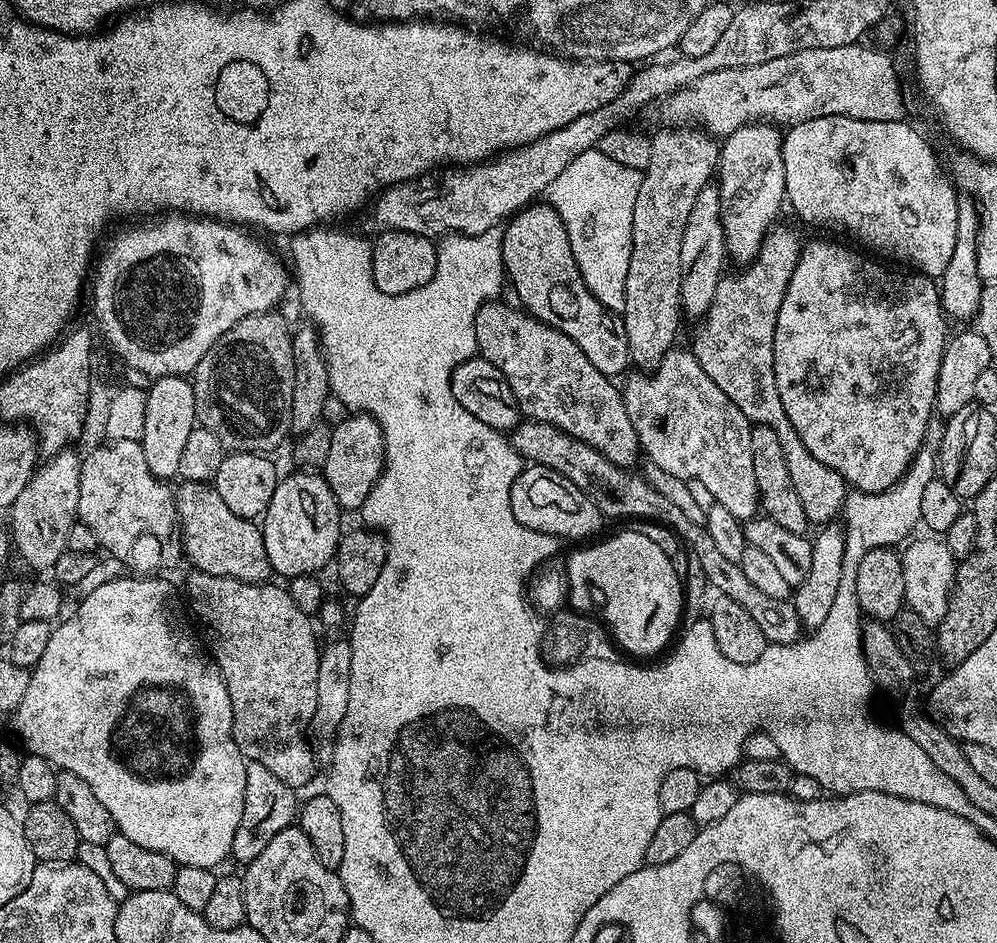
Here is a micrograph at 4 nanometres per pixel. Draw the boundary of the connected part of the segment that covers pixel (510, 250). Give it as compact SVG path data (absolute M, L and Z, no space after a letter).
M533 202L511 217L503 225L503 230L504 237L500 243L500 250L504 274L510 288L512 284L517 298L521 300L519 303L523 311L543 324L550 325L551 328L562 330L562 334L578 342L578 350L582 350L582 354L586 354L586 358L590 358L590 363L602 370L602 374L613 378L623 377L630 368L626 326L623 319L606 306L602 306L602 302L598 302L598 298L594 298L594 294L586 286L581 261L578 259L578 253L572 248L572 237L566 230L558 210L554 210L547 202Z

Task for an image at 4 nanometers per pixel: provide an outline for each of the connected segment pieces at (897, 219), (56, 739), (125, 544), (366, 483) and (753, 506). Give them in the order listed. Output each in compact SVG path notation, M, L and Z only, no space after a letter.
M823 116L807 120L801 124L791 125L783 133L784 149L782 150L782 162L784 163L784 177L786 178L786 190L784 191L787 203L792 204L792 208L808 224L813 224L816 228L837 228L840 232L849 232L856 240L861 240L865 244L865 249L879 254L881 257L893 256L896 260L901 260L901 265L909 269L922 273L923 276L939 278L943 276L946 266L950 266L950 258L954 254L954 242L958 234L958 193L953 181L947 175L940 176L940 164L936 161L936 156L932 153L930 145L924 141L924 136L916 128L911 128L904 120L883 120L874 122L873 120L859 120L849 116Z
M128 579L111 580L106 582L106 586L98 586L98 590L94 590L77 603L80 605L73 616L65 615L53 627L46 651L35 668L31 669L32 677L30 686L26 686L26 695L22 697L22 702L18 702L10 720L20 735L19 743L31 755L52 761L52 767L57 770L78 774L82 782L90 785L90 790L94 790L94 795L102 801L102 806L110 810L110 818L114 818L119 835L130 838L130 842L138 842L138 846L146 846L146 850L158 850L158 854L166 854L171 860L176 861L177 865L215 869L216 864L231 857L234 830L238 830L238 818L242 818L242 802L246 794L246 761L240 755L232 737L230 694L215 663L204 664L205 653L202 648L200 653L199 646L190 637L176 632L176 624L168 613L167 582Z
M108 440L101 448L93 450L80 461L81 486L79 487L78 510L79 523L90 526L94 530L94 538L98 538L100 548L109 556L117 556L122 561L129 559L132 547L139 540L153 540L156 549L152 556L164 564L172 564L182 552L182 540L178 535L176 518L176 502L173 489L165 481L158 480L150 474L150 466L146 466L146 454L142 454L142 446L138 440Z
M357 412L334 425L330 434L330 450L322 466L322 475L341 509L358 510L366 502L370 490L374 490L383 469L384 435L382 426L378 426L376 419L366 412Z
M680 346L673 347L651 371L633 371L624 382L626 414L630 414L630 422L634 422L641 453L667 474L689 482L697 480L712 495L711 499L726 506L738 521L753 519L760 508L760 491L754 482L754 454L750 450L750 434L754 426L746 414L742 414L742 410L738 410L722 390L718 390L718 385L706 370L702 370L691 351L684 349L683 352Z

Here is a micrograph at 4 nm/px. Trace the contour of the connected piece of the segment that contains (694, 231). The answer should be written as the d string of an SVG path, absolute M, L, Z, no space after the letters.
M710 182L698 194L690 218L686 218L686 230L682 230L682 262L680 263L680 306L685 317L702 318L710 310L718 282L726 274L724 260L729 259L728 247L722 230L722 206L720 190Z

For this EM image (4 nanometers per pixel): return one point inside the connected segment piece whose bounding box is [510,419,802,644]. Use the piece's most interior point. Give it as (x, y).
(618, 493)

